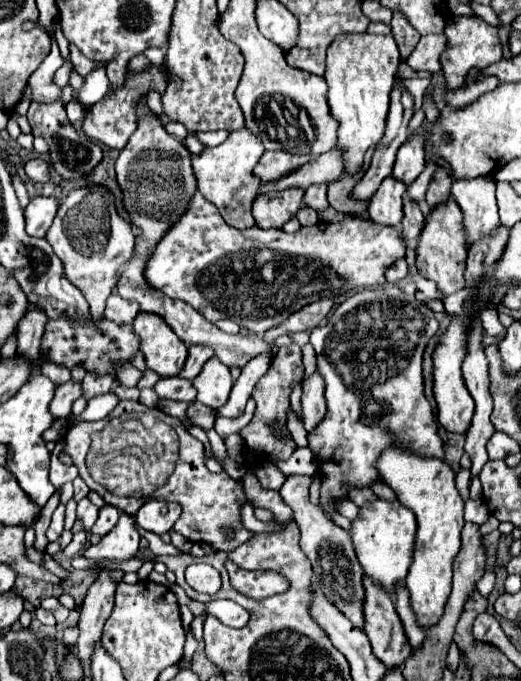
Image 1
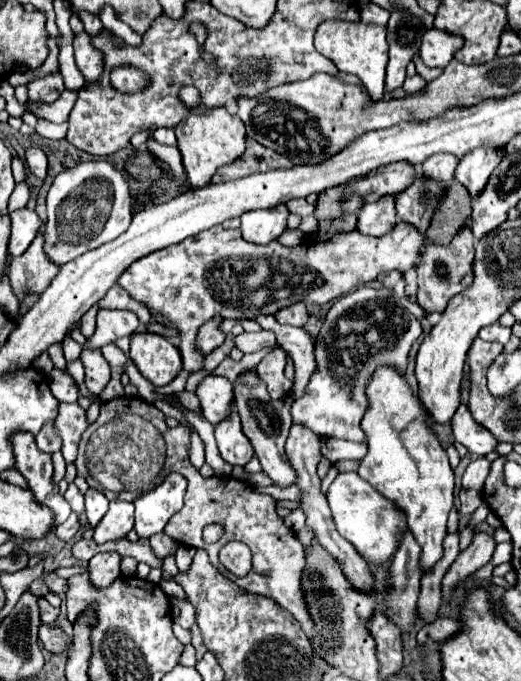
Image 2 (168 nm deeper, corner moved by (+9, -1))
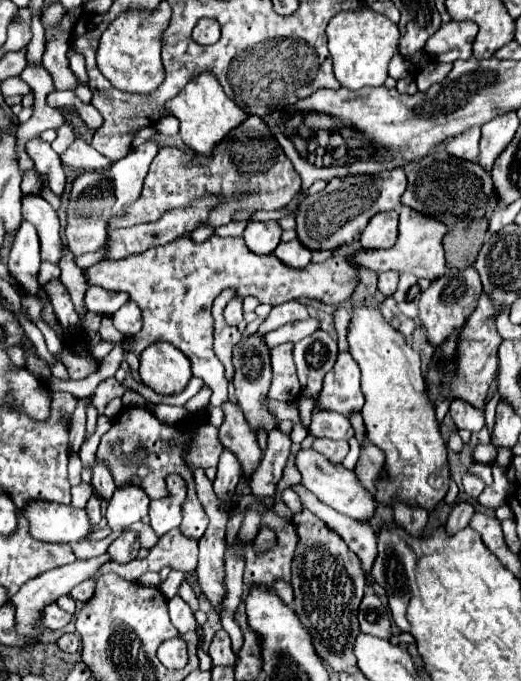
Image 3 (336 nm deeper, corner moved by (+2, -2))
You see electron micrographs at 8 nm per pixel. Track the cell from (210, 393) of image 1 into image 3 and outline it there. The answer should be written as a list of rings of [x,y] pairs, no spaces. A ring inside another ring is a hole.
[[[227,401],[223,405],[223,413],[225,423],[219,427],[219,439],[229,451],[233,451],[233,455],[237,455],[243,469],[243,477],[249,479],[259,467],[263,451],[259,449],[257,437],[251,431],[249,423],[245,423],[245,415],[241,415],[241,409],[235,403]]]

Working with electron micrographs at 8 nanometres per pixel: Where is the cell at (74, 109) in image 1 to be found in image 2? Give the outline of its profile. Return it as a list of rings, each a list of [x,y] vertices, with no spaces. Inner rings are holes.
[[[40,118],[40,120],[38,120],[38,124],[36,124],[36,134],[44,136],[44,138],[60,140],[60,138],[64,138],[64,136],[66,136],[66,126],[68,126],[68,124],[58,126],[58,124],[54,124],[54,122],[46,122],[44,118]]]

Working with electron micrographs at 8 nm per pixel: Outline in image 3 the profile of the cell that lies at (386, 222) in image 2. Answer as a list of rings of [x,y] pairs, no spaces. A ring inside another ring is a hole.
[[[397,211],[377,213],[365,231],[361,233],[359,243],[363,249],[389,249],[397,241]]]

